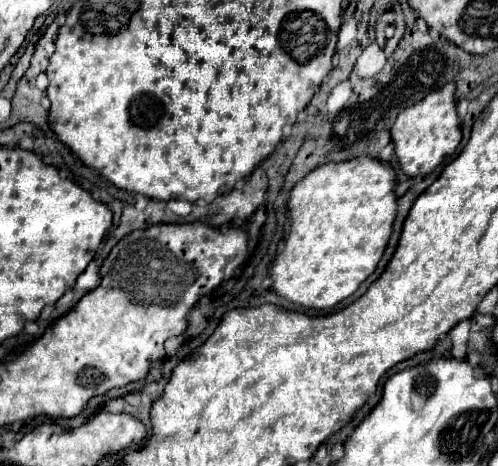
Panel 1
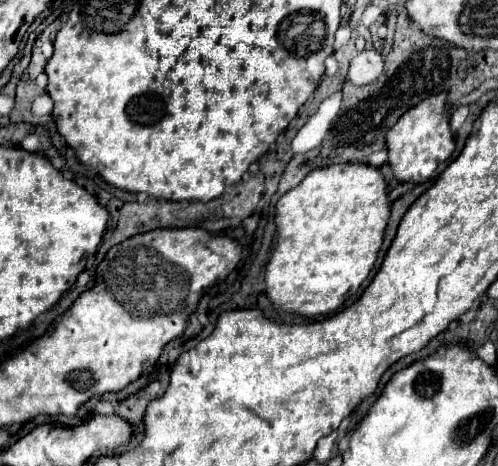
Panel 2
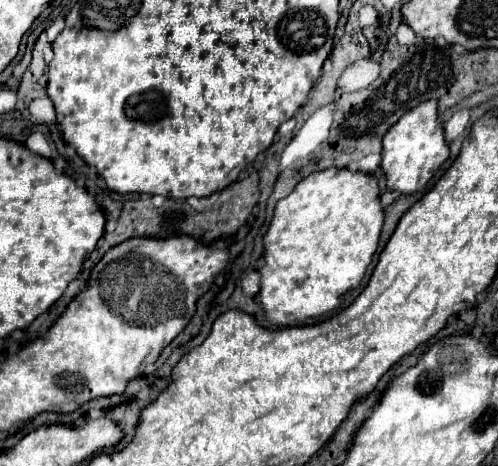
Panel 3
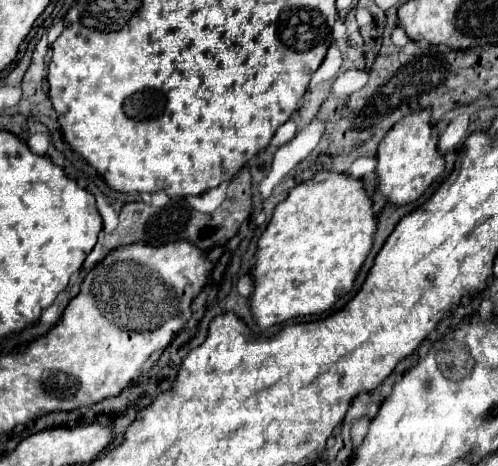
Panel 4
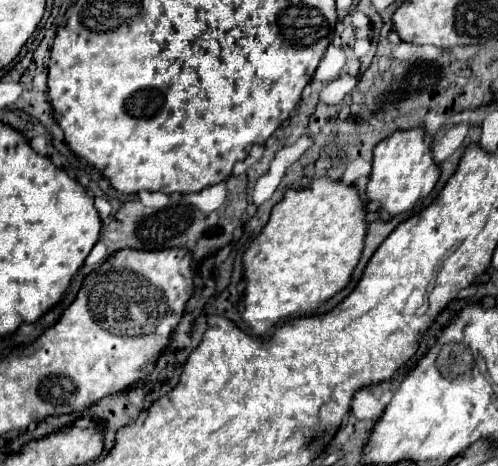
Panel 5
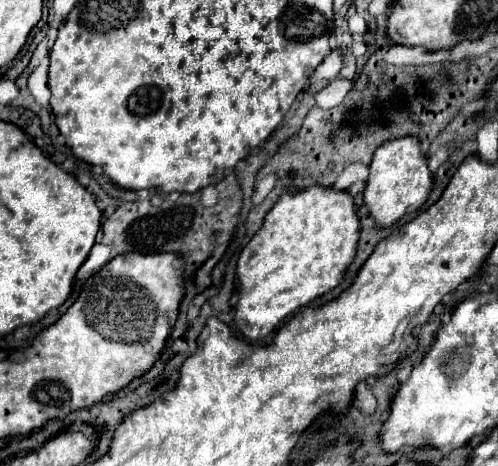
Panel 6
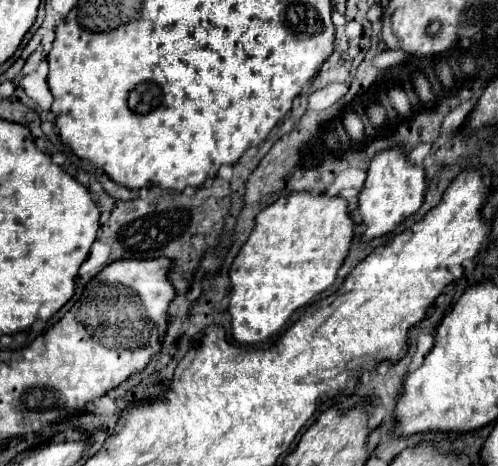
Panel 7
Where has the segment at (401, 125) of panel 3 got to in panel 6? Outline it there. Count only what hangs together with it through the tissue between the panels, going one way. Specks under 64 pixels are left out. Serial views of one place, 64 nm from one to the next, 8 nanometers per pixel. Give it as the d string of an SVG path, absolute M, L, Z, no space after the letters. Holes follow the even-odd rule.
M404 136L390 142L384 142L374 152L370 164L370 176L364 190L364 204L370 210L370 216L376 220L378 228L392 226L404 214L416 212L428 198L434 178L428 170L428 158L420 150L420 140L416 136Z

